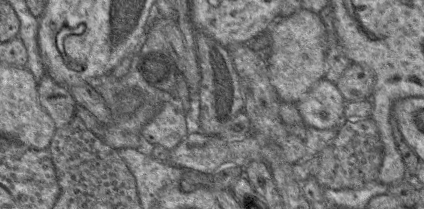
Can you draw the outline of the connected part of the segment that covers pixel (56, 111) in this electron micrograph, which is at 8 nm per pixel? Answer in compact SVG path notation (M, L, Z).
M47 72L38 82L38 98L56 129L67 125L75 116L76 102L68 87L56 83Z

